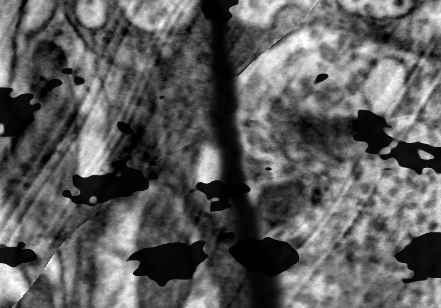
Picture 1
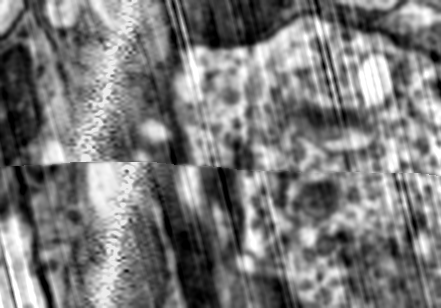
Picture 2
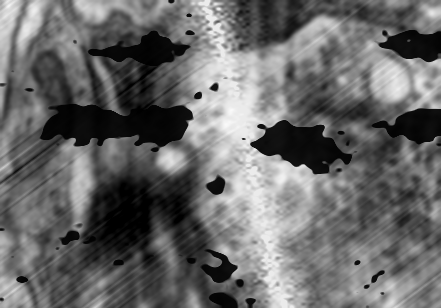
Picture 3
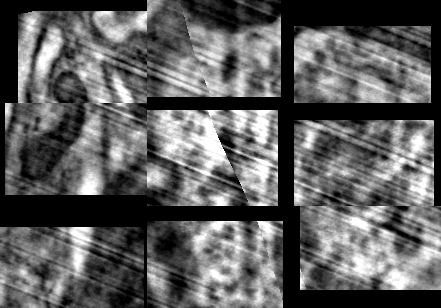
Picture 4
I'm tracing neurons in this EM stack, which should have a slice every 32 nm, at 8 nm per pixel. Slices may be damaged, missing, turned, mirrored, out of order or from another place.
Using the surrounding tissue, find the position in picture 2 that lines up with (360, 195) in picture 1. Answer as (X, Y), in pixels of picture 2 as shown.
(397, 192)

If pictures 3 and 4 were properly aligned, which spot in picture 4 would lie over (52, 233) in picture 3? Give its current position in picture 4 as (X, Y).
(52, 264)

